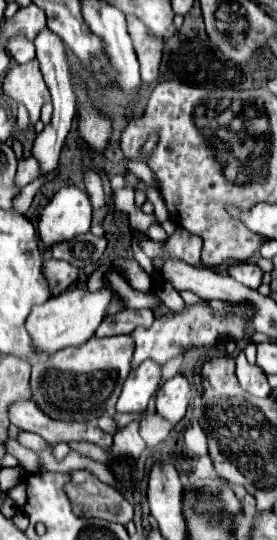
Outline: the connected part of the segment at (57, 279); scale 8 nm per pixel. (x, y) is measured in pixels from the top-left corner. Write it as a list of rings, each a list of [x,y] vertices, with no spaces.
[[[47,258],[43,264],[45,264],[45,268],[43,268],[45,282],[49,284],[51,296],[65,292],[77,280],[77,268],[73,268],[69,262]]]

